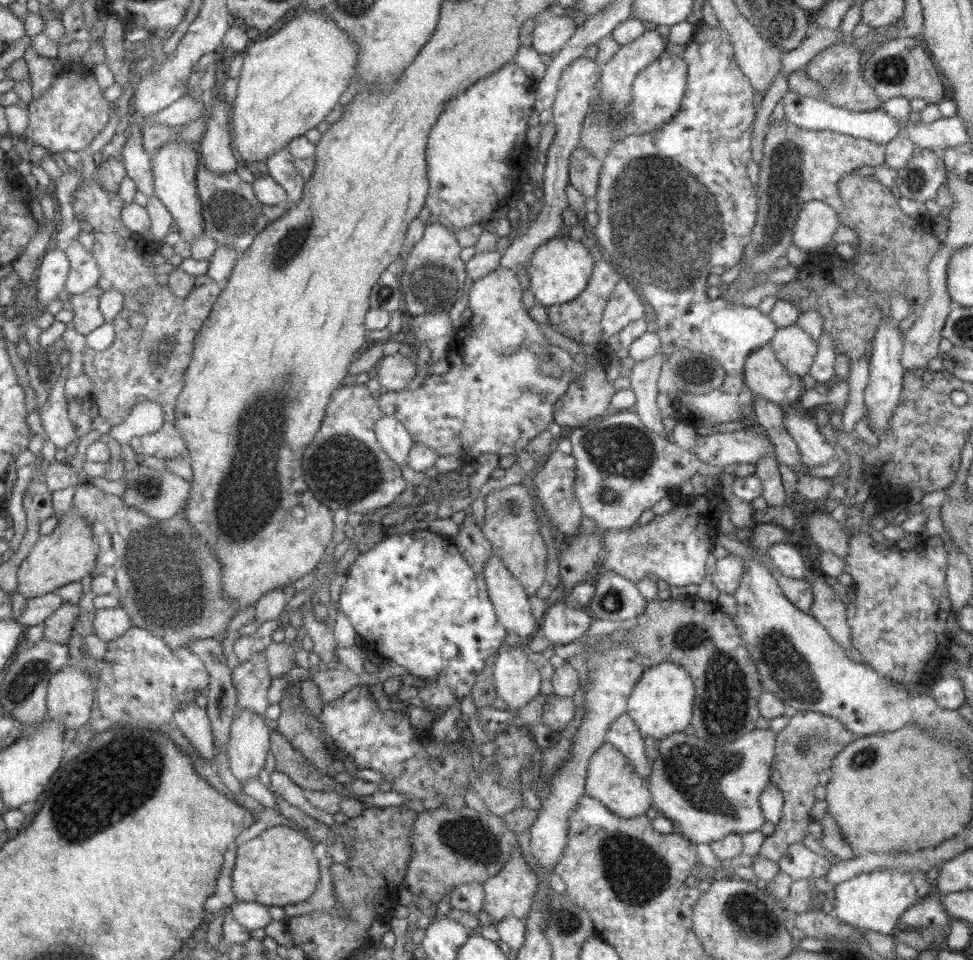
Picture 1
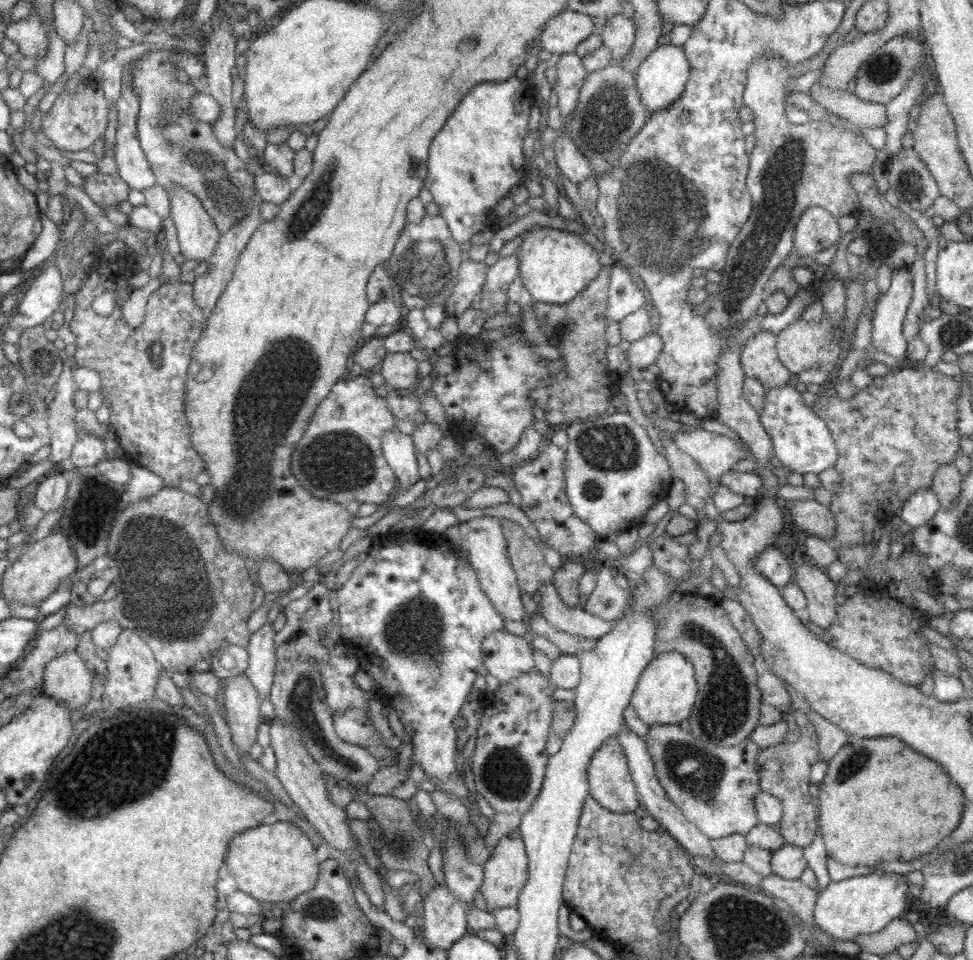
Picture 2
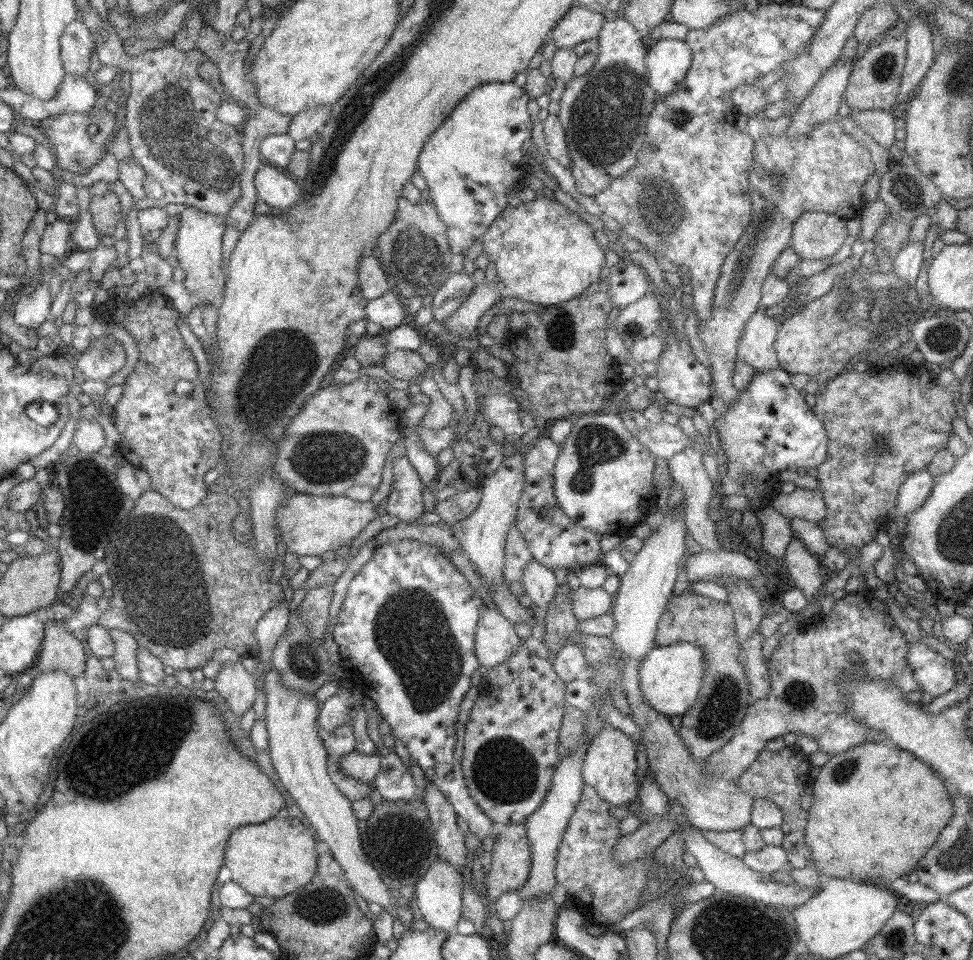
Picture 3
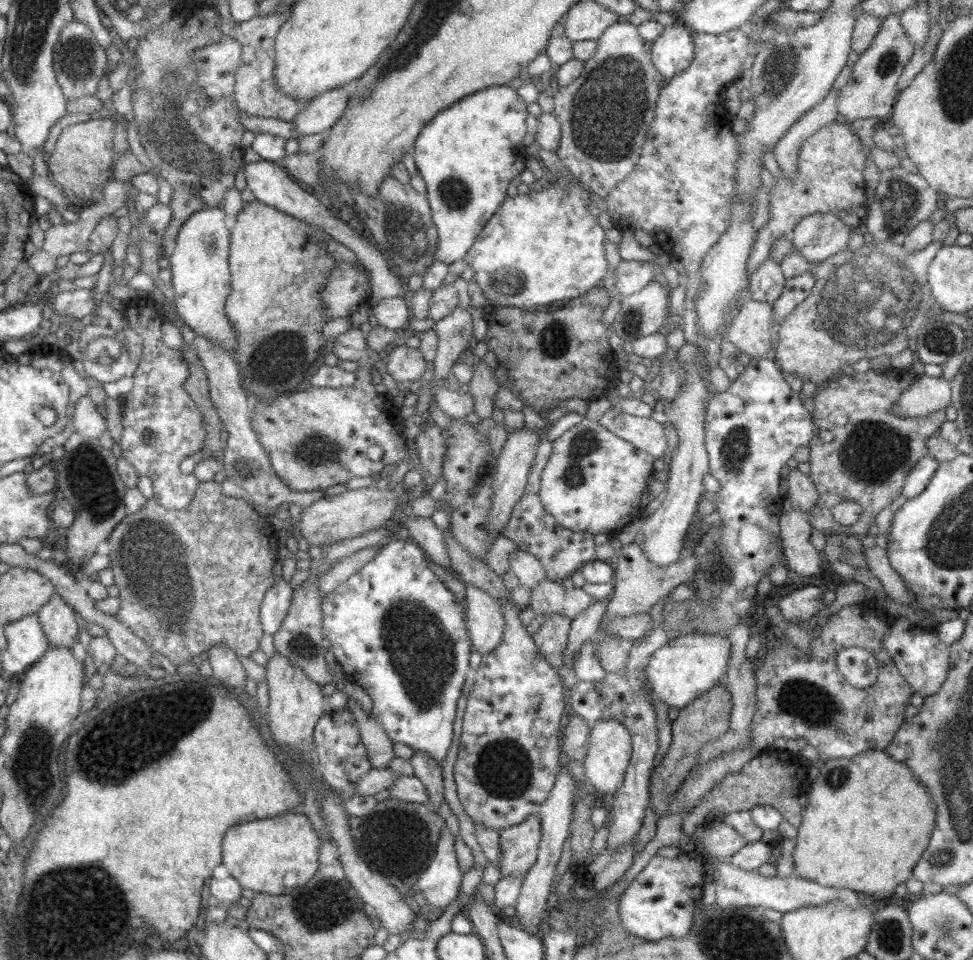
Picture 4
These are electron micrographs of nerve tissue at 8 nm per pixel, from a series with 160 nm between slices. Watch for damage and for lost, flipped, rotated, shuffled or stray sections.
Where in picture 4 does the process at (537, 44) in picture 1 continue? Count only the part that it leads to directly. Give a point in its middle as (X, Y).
(585, 22)

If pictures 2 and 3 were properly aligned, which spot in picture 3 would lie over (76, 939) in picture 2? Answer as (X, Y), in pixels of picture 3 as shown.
(76, 939)

